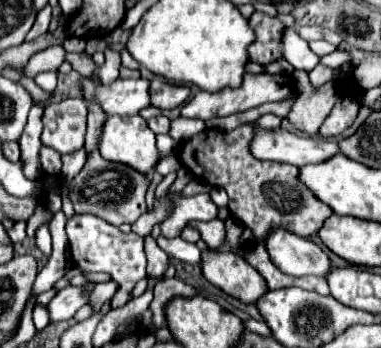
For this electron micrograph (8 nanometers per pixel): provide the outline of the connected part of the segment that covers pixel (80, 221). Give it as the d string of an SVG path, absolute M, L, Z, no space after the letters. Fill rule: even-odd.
M75 214L67 220L67 236L69 246L73 246L73 262L77 268L83 268L87 272L107 272L111 278L119 284L117 294L111 298L111 306L123 306L127 300L131 300L133 286L147 278L147 260L143 252L143 238L129 232L123 234L119 228L111 226L109 222L103 222L103 218L95 218L95 214Z

